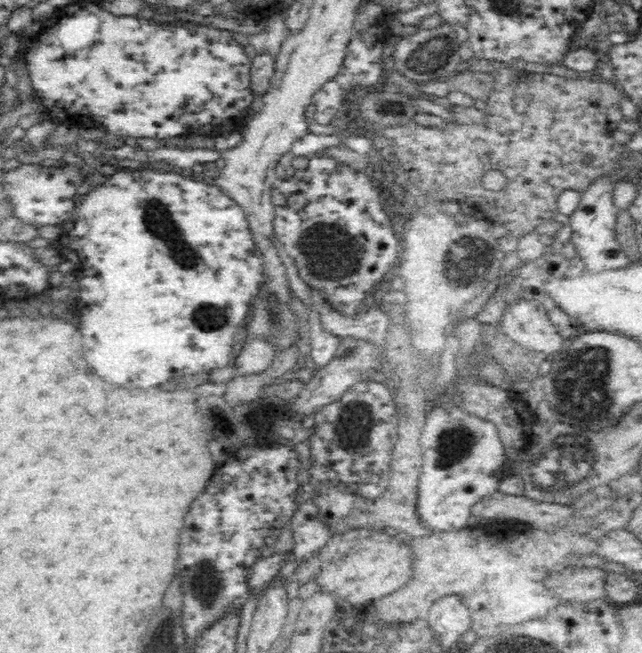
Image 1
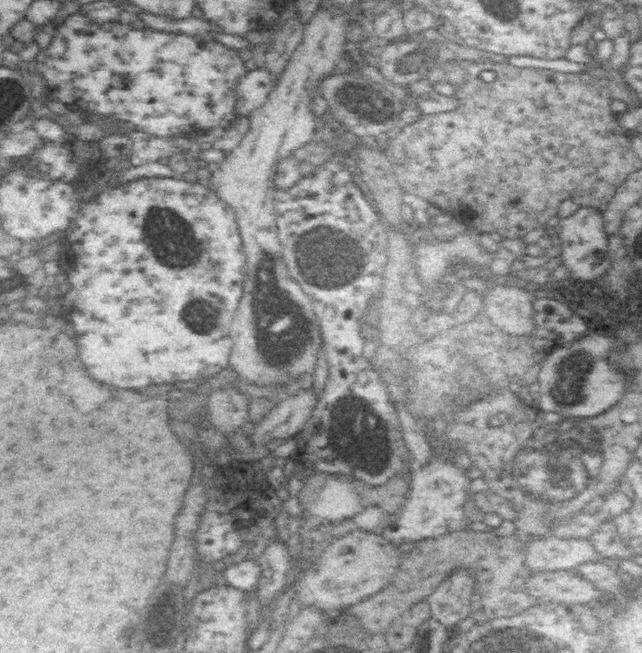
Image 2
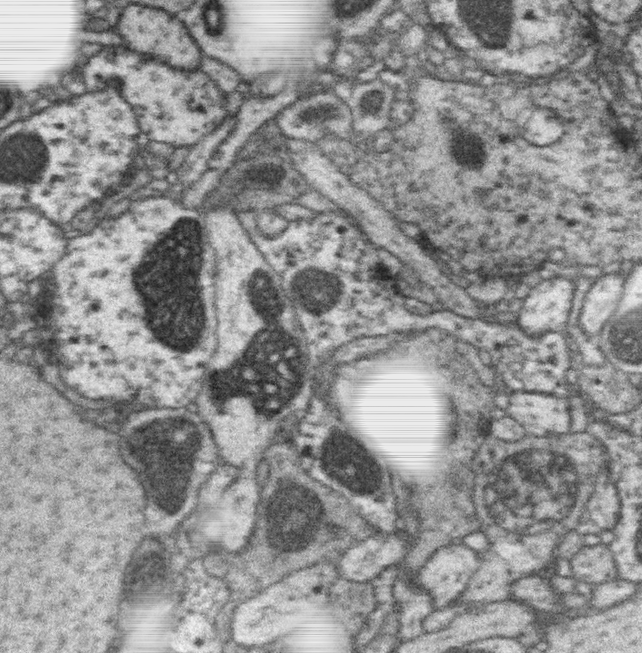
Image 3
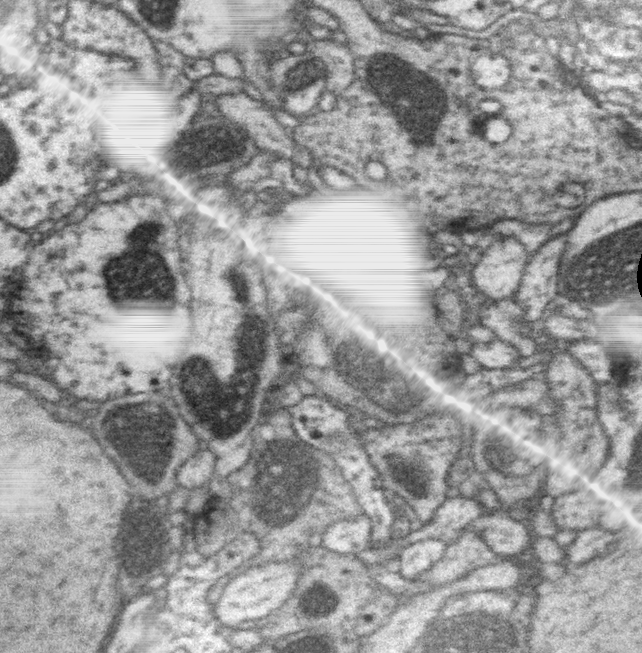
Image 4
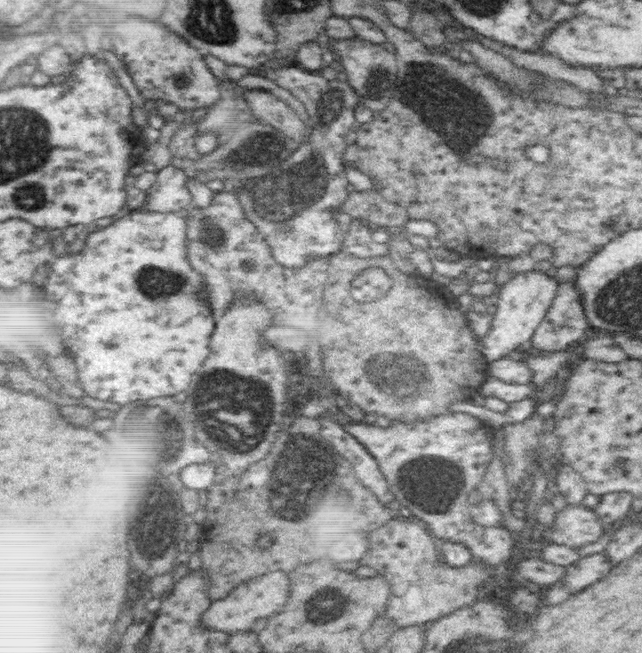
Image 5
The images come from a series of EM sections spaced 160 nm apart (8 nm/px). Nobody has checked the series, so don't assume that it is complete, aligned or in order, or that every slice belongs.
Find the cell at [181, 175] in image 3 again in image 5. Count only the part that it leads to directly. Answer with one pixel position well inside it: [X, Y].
[171, 193]

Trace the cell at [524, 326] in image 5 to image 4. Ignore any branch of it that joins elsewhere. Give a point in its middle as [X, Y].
[499, 273]

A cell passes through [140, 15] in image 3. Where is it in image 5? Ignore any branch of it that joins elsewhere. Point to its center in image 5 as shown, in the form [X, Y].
[163, 66]

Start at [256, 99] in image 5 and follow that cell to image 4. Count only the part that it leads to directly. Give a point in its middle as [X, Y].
[261, 125]

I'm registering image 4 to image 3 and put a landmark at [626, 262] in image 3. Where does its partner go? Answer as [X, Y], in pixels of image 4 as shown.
[589, 201]

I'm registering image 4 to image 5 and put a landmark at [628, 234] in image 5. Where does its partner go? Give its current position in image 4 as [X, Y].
[585, 207]

